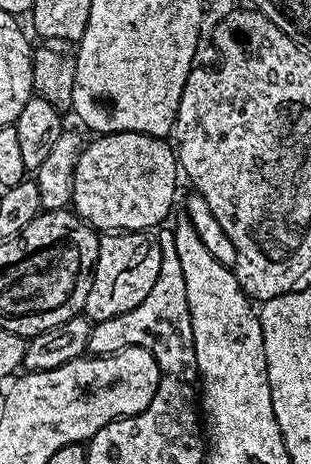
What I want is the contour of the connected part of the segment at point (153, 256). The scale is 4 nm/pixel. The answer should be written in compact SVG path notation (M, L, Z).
M110 231L98 242L98 258L94 264L92 283L84 310L91 322L107 321L116 315L140 307L160 275L160 247L146 231Z

